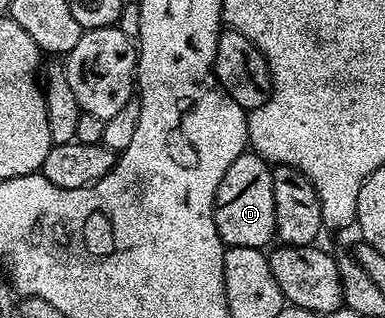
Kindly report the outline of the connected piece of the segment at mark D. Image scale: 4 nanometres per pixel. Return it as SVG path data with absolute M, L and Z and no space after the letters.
M247 149L239 157L235 157L235 161L231 161L227 173L223 173L223 181L219 181L219 189L213 202L213 216L215 229L226 248L265 249L274 242L277 226L275 225L273 167L266 163L264 157L252 149Z

